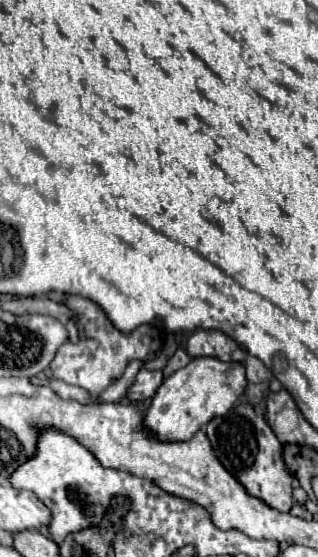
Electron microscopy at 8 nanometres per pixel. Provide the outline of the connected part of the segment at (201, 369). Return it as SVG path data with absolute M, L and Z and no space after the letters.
M193 359L183 369L167 377L157 389L151 407L143 415L141 427L151 431L159 441L189 441L201 425L213 417L225 415L247 387L245 367L239 363L219 363L219 359Z

